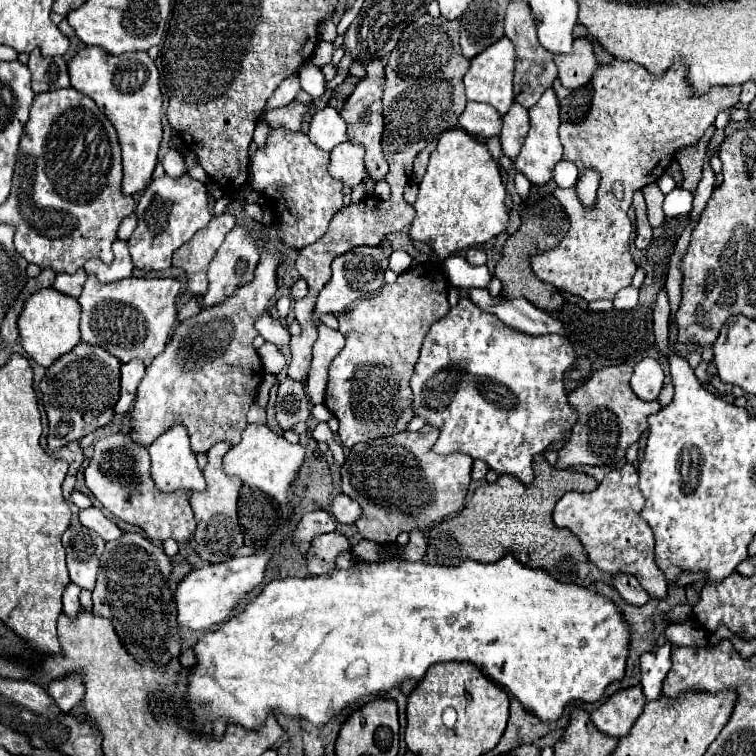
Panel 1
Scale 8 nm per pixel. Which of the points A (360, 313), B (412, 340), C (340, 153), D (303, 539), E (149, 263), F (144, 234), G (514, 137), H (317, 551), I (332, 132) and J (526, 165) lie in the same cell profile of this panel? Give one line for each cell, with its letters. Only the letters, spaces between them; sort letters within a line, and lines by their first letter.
A B
C
D
E F
G
H
I
J

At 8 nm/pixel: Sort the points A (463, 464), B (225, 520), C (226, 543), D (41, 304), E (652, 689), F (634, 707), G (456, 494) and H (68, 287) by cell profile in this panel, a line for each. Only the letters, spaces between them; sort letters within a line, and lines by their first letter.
A G
B C
D
E
F
H

